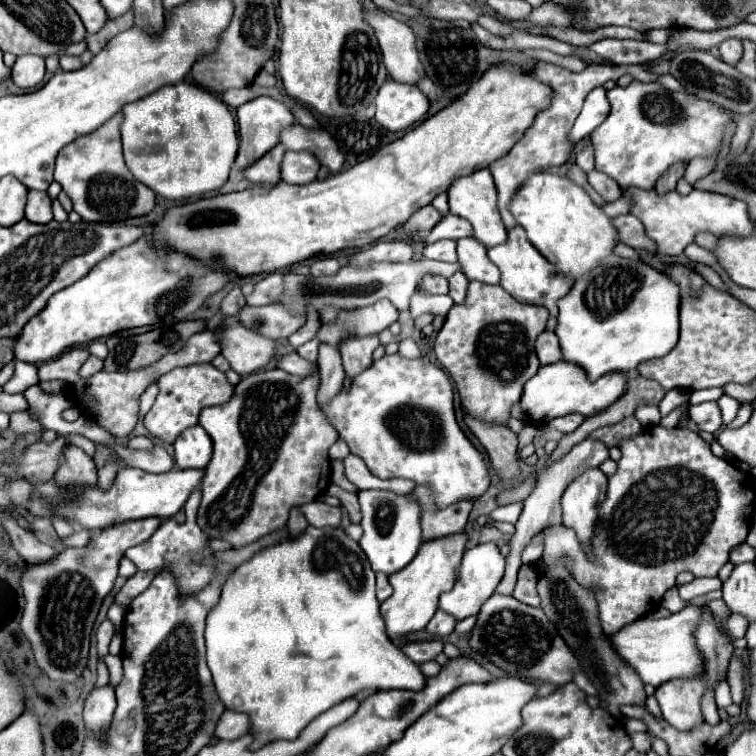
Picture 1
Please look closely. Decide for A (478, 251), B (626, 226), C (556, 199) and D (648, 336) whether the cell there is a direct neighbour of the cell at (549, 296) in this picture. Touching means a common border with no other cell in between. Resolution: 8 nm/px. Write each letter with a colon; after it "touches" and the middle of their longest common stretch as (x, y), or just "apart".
A: touches (495, 265)
B: apart
C: touches (544, 255)
D: touches (562, 297)

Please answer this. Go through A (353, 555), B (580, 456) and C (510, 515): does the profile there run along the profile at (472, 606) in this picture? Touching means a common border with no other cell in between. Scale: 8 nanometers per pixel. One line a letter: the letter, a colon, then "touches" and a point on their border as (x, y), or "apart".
A: apart
B: touches (503, 574)
C: apart

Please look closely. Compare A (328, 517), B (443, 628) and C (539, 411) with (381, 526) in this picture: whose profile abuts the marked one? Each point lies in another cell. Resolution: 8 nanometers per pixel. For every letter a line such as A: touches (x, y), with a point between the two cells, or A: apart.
A: apart
B: apart
C: apart

